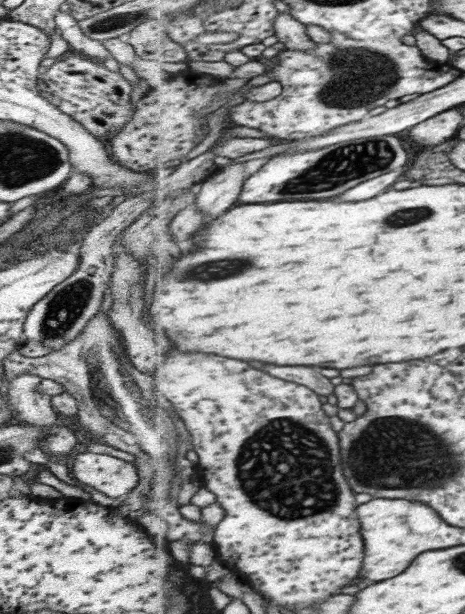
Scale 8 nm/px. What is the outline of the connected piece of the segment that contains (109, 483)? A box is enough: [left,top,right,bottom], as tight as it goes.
[73,452,137,497]

